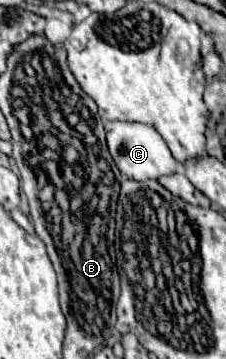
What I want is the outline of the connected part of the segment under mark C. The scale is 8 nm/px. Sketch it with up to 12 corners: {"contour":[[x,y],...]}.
{"contour":[[104,123],[116,167],[134,181],[178,169],[150,125]]}

